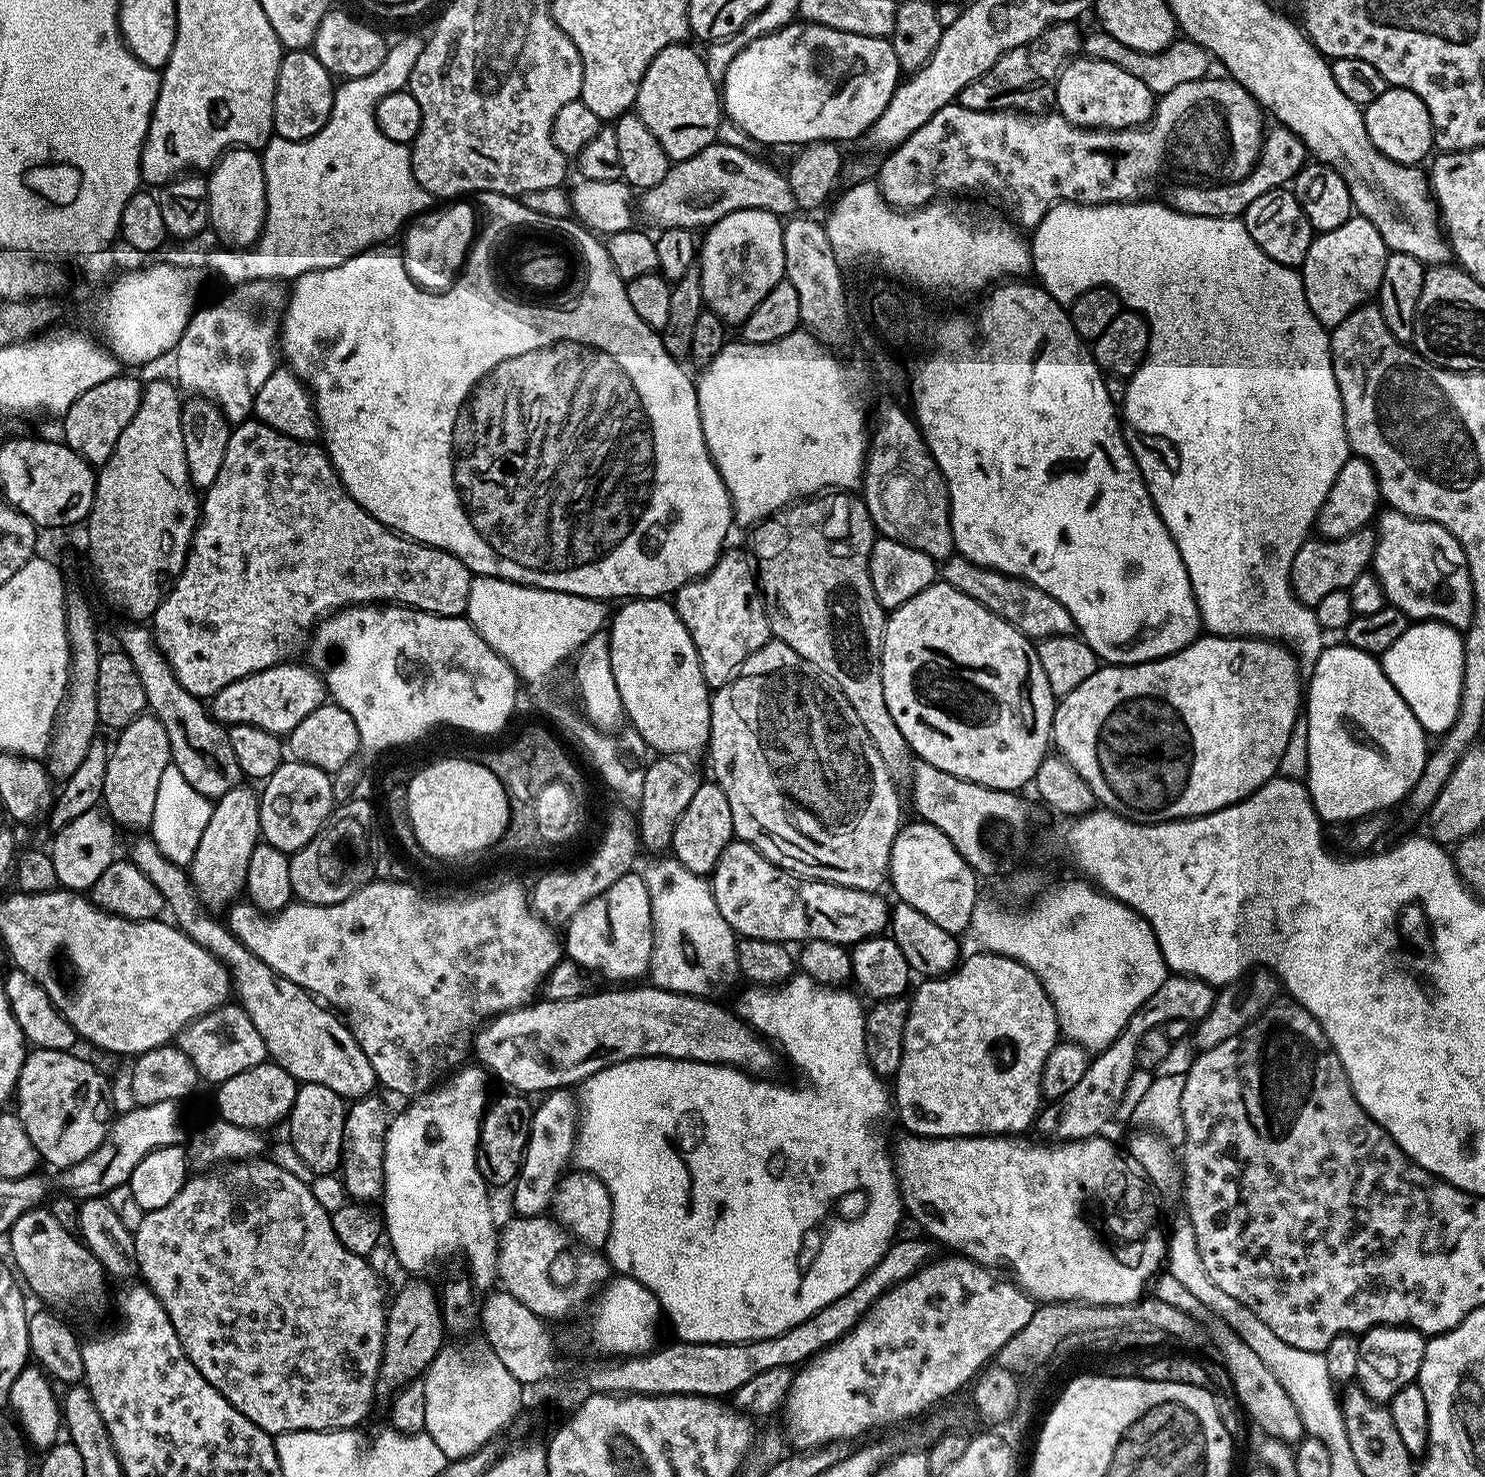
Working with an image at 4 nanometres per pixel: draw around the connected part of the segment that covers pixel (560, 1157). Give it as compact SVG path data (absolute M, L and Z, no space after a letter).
M557 1090L547 1093L541 1100L544 1101L535 1105L530 1138L524 1151L524 1162L511 1189L516 1216L543 1216L552 1208L556 1185L569 1171L570 1161L576 1150L576 1137L582 1111L579 1099L571 1091Z

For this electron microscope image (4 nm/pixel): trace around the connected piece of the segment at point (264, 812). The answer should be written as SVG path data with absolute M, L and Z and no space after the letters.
M291 758L274 770L269 780L263 781L260 798L260 834L263 843L289 854L297 852L314 834L328 823L337 803L332 789L333 777L306 762Z

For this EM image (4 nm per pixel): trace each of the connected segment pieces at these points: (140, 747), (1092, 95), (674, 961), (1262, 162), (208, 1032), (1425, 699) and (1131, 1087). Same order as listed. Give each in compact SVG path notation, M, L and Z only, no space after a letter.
M151 714L140 716L130 726L119 729L116 745L111 745L106 762L106 786L102 808L113 824L124 828L151 829L154 818L154 802L158 795L158 781L166 766L172 763L170 738L166 738L166 726Z
M1076 58L1064 65L1056 78L1055 111L1068 119L1078 128L1135 128L1145 124L1154 111L1154 93L1142 82L1134 78L1122 66L1105 60Z
M664 858L647 877L648 886L652 890L652 928L656 931L654 950L652 951L652 967L650 980L655 987L665 988L671 992L686 992L690 996L715 997L715 992L724 992L740 972L740 963L736 959L738 937L722 918L712 897L712 885L705 877L695 876L688 872L686 866L676 863L675 859Z
M1272 126L1267 129L1264 145L1260 147L1260 159L1255 168L1246 178L1237 184L1221 184L1219 186L1176 186L1172 192L1171 207L1182 214L1201 216L1202 218L1233 218L1243 217L1247 207L1256 198L1261 198L1267 192L1283 189L1286 182L1295 181L1310 153L1297 136L1288 128Z
M229 1002L223 1008L216 1008L205 1016L190 1022L180 1031L178 1046L194 1062L201 1081L209 1080L212 1086L226 1082L226 1078L234 1078L234 1074L242 1074L242 1070L250 1070L250 1066L258 1066L269 1059L266 1042L251 1022L244 1009Z
M1422 620L1409 623L1406 634L1390 646L1378 658L1386 678L1402 694L1406 706L1418 718L1418 722L1423 726L1425 733L1443 734L1450 726L1454 726L1454 718L1458 718L1458 706L1462 698L1462 678L1464 677L1464 636L1461 629L1452 628L1449 624L1444 624L1441 620Z
M1187 1039L1173 1043L1170 1054L1157 1066L1156 1077L1148 1074L1134 1074L1128 1083L1126 1094L1122 1098L1118 1112L1122 1117L1132 1112L1132 1120L1138 1128L1157 1131L1174 1148L1181 1147L1185 1140L1185 1123L1182 1119L1182 1093L1185 1078L1194 1059L1194 1048Z

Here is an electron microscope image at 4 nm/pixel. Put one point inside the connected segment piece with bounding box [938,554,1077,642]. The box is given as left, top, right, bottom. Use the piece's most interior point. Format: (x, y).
(1036, 614)

